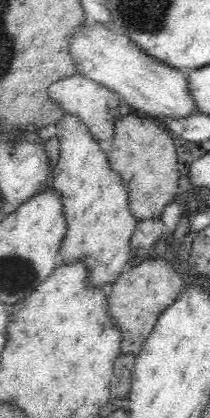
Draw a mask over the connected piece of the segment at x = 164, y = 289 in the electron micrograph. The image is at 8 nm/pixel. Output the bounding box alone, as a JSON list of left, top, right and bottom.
[108,257,185,356]

